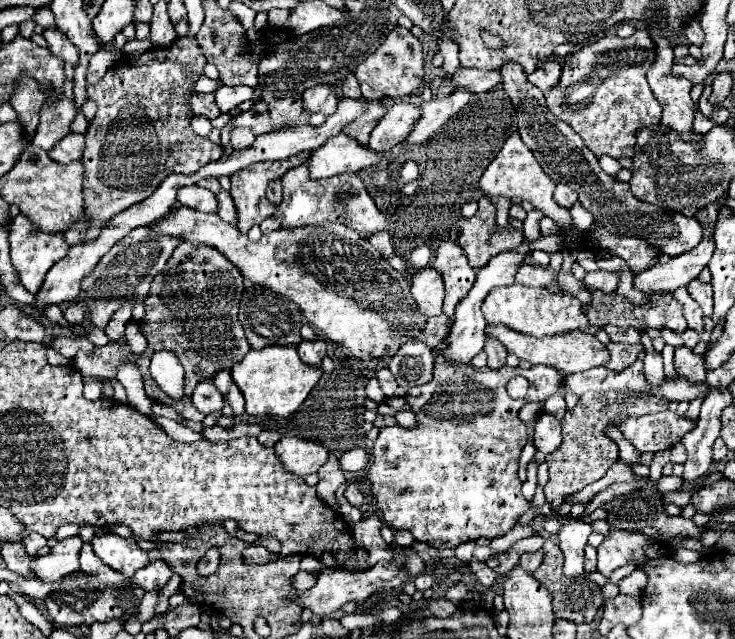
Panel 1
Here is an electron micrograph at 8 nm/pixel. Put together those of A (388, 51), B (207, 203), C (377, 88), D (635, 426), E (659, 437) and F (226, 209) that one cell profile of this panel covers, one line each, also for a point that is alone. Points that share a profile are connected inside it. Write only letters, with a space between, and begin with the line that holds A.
A C
B
D E
F

